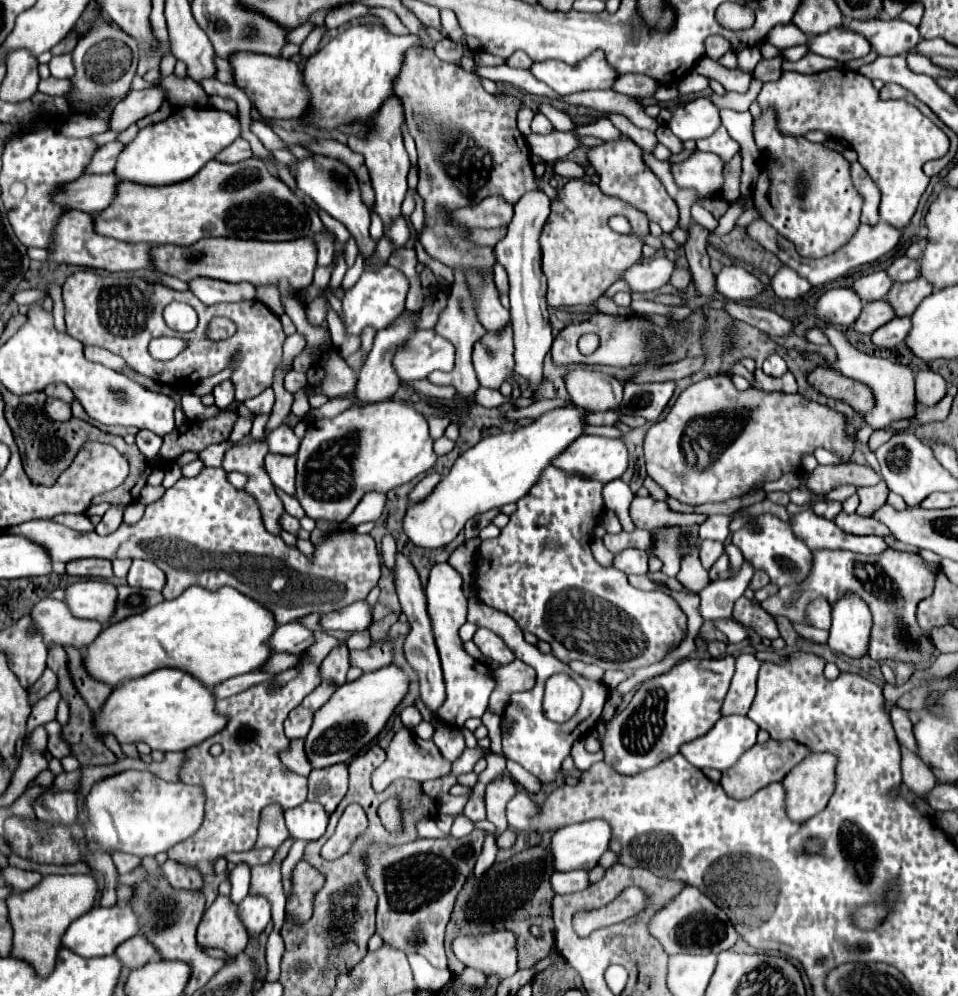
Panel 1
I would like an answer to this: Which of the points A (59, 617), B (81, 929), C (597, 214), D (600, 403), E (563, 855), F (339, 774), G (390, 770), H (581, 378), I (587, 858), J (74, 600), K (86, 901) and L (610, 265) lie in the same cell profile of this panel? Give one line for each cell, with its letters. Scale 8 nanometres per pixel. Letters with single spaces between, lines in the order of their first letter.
A
B
C L
D H
E I
F
G
J
K

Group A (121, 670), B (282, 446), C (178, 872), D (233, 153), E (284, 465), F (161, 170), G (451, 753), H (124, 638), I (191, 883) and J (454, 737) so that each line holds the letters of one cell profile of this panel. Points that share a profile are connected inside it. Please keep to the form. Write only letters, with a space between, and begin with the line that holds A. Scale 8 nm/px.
A H
B
C I
D
E
F
G J

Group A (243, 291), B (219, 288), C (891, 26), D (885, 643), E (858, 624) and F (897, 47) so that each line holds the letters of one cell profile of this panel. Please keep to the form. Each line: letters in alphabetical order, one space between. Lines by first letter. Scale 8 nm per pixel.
A B
C F
D
E

